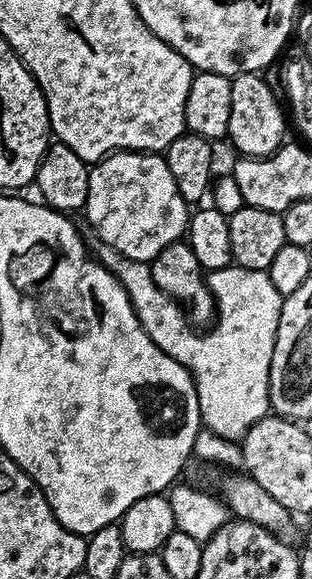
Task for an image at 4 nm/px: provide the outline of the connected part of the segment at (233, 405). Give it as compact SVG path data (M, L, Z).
M94 234L88 235L85 243L91 255L119 279L125 294L129 294L129 302L145 334L149 334L149 338L161 351L169 354L169 358L183 364L191 373L199 399L199 418L202 427L210 435L220 436L222 440L242 441L243 435L252 425L262 416L268 415L271 406L269 370L273 362L273 342L277 338L277 322L281 318L284 297L277 290L277 286L273 286L266 272L245 270L234 266L208 271L205 279L215 299L217 319L206 330L196 330L181 305L169 294L165 294L165 290L161 290L157 282L153 282L151 265L148 261L129 258Z

